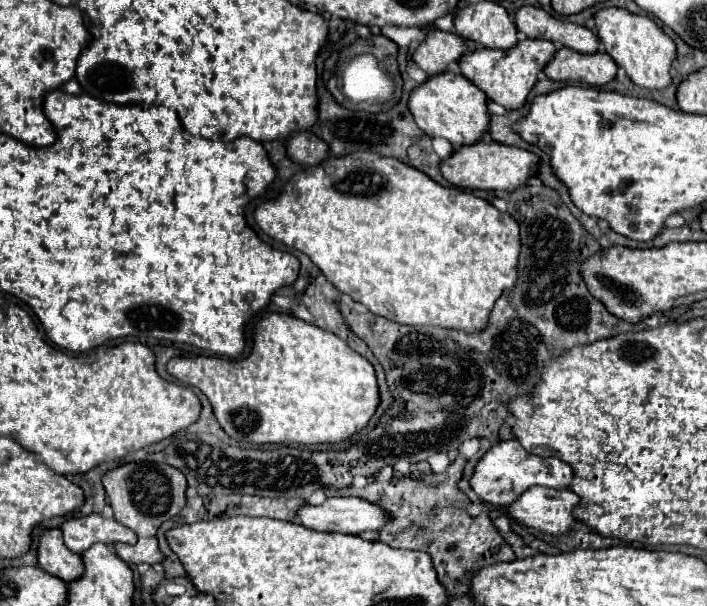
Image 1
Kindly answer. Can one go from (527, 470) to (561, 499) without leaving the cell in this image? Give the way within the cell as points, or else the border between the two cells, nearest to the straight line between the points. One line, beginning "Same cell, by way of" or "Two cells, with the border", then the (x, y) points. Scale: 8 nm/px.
Two cells, with the border (508, 509), (509, 506), (516, 503), (519, 496), (524, 495), (532, 487), (570, 489)

